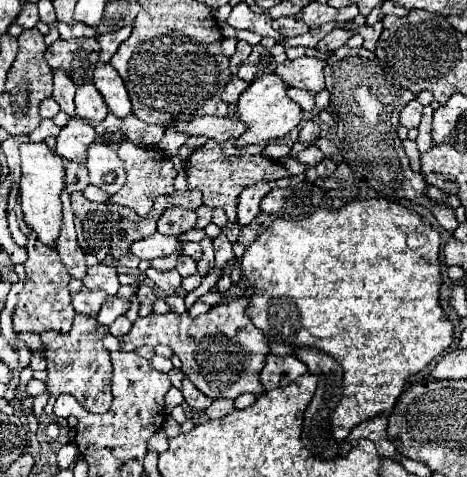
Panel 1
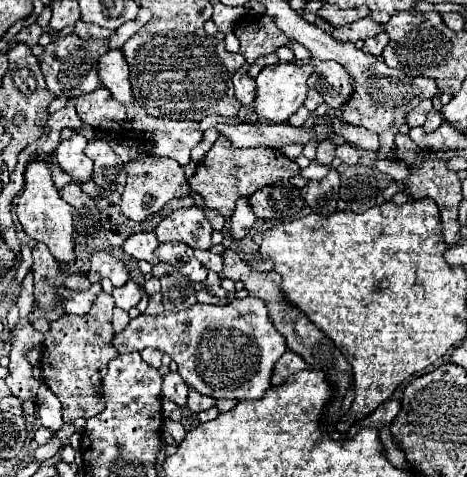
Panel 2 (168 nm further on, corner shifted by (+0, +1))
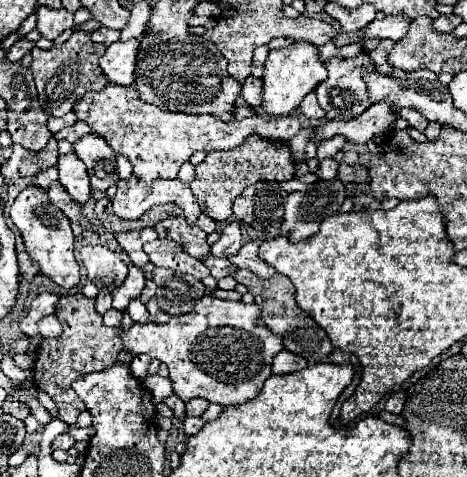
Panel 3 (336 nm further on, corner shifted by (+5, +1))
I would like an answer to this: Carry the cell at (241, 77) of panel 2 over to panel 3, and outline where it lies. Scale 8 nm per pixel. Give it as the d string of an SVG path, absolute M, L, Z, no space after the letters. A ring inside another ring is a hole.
M248 76L242 84L242 98L252 106L260 106L262 104L262 80L260 78L254 78L254 76Z

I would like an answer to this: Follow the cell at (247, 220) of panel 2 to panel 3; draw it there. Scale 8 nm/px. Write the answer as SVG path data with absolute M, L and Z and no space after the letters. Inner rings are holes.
M230 222L224 230L222 236L216 244L212 244L212 254L214 256L230 256L236 254L242 246L242 232L240 232L240 224L238 222Z

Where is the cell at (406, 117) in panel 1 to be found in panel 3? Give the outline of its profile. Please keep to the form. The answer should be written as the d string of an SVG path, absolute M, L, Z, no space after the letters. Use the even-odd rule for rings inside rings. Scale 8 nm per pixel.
M402 108L402 110L400 110L400 116L402 116L404 120L408 120L408 124L410 124L412 128L420 130L420 132L424 132L424 128L428 126L428 120L426 120L418 110L414 110L414 108Z

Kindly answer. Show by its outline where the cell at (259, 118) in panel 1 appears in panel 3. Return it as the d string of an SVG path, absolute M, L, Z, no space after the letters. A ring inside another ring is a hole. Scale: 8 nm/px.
M294 42L288 48L282 50L272 50L266 58L264 64L264 76L262 76L262 110L270 116L286 116L292 114L302 98L312 92L322 80L326 80L328 72L324 64L318 60L318 50L316 46Z

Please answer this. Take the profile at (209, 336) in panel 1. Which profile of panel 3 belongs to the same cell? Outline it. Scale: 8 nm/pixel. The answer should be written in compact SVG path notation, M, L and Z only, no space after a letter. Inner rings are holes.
M206 294L192 312L182 316L172 316L164 324L146 322L146 324L132 324L128 330L120 328L120 340L124 344L124 352L136 356L136 354L148 354L150 358L158 358L164 362L170 370L170 380L174 392L184 400L192 398L204 398L208 402L218 402L222 406L228 404L244 404L258 396L258 390L262 388L264 380L272 374L272 358L282 350L282 338L274 336L268 326L264 326L260 318L260 308L256 304L242 304L242 302L228 302L218 300L210 294Z

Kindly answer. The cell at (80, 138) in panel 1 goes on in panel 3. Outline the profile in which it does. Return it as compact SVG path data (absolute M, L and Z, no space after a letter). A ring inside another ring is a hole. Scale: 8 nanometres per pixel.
M74 152L64 154L58 158L58 172L60 172L60 184L68 190L68 194L84 204L90 200L90 178L86 172L84 162L80 162L80 158L76 158Z

